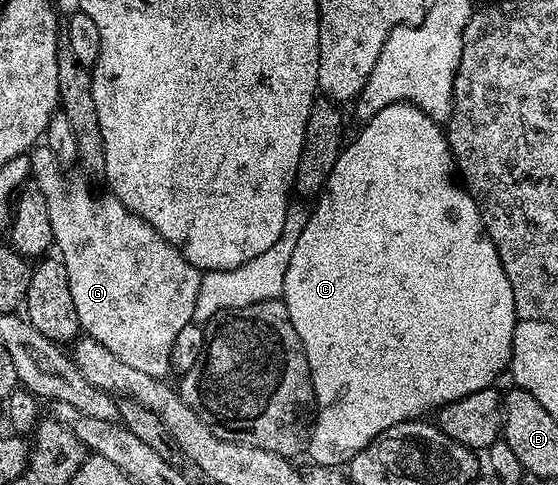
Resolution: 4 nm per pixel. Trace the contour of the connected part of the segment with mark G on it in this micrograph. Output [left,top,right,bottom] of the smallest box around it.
[29,145,202,379]

